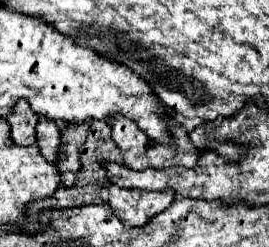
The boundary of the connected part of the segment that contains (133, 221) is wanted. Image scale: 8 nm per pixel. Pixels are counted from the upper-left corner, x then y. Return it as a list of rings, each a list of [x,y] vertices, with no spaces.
[[[107,182],[101,188],[101,198],[113,208],[113,212],[123,220],[123,224],[143,226],[173,202],[175,192],[173,190],[163,190],[163,192],[127,190]]]

